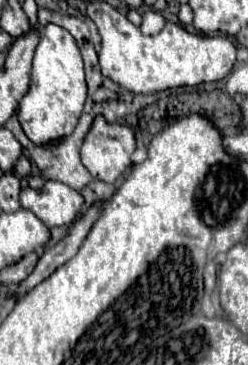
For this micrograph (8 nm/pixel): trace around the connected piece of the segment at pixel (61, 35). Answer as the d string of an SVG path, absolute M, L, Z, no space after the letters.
M55 24L45 26L33 58L29 92L21 98L17 108L17 118L25 136L37 146L45 146L49 142L57 142L65 138L75 130L77 120L83 112L85 98L87 98L87 88L85 88L83 58L79 54L73 36L61 26Z

